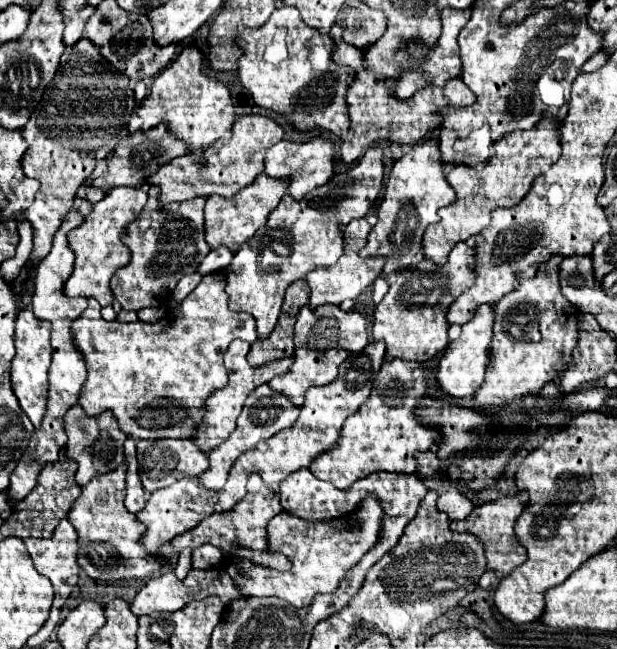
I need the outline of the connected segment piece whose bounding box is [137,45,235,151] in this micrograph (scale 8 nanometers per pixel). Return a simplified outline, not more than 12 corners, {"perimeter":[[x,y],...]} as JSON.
{"perimeter":[[199,47],[153,79],[143,129],[167,123],[205,151],[233,127],[225,83],[203,75]]}

